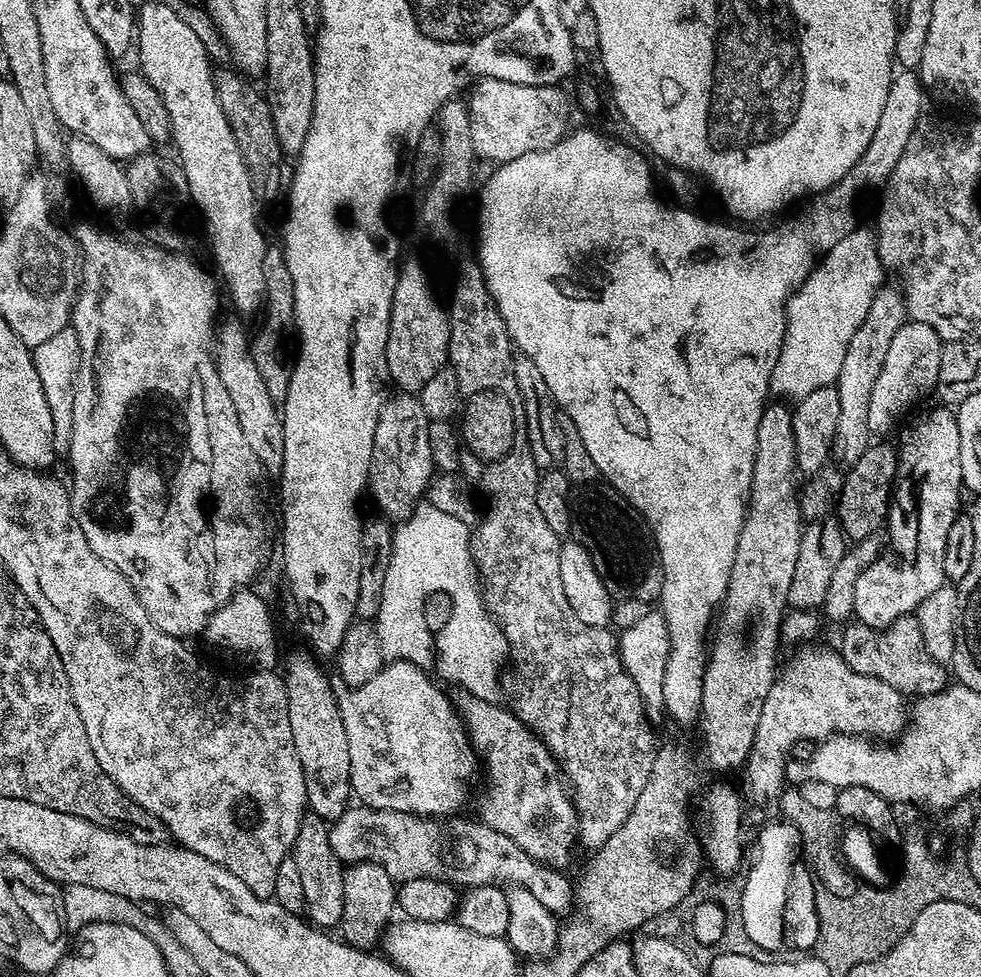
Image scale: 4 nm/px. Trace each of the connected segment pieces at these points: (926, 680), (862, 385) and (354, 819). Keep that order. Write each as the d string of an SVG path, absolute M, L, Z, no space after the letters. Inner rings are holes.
M909 614L898 618L888 628L871 628L859 622L852 622L844 630L838 651L844 657L844 661L858 674L878 680L881 685L887 687L889 684L890 687L896 688L892 690L909 697L912 695L912 698L938 694L950 684L949 669L930 658L922 642L922 630L915 615Z
M882 286L876 292L874 302L870 304L870 314L866 314L866 322L858 326L858 334L854 334L846 350L846 359L842 362L842 370L834 385L836 429L834 438L830 441L830 456L841 460L841 462L836 462L844 466L858 462L858 458L862 458L862 454L868 448L870 433L867 422L869 421L870 396L882 372L882 366L886 362L886 354L889 353L894 336L902 332L909 319L903 291L896 286L888 287Z
M371 805L350 806L331 825L330 842L336 857L345 865L370 862L382 866L397 882L422 880L436 864L442 828L435 819L412 812L386 811Z

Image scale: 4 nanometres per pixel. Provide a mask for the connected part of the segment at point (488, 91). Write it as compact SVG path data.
M480 78L475 81L476 89L472 92L472 97L467 97L466 103L470 110L470 134L474 142L474 150L477 157L488 160L496 160L495 162L503 162L506 160L513 160L514 158L522 158L522 154L530 154L538 150L546 150L553 148L559 140L565 139L568 128L568 100L564 97L563 87L553 86L551 84L519 84L518 82L506 82L498 78Z

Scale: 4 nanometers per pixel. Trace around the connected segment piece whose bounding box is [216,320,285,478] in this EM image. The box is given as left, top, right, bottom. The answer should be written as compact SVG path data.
M236 320L228 321L225 326L223 323L218 334L216 353L219 373L222 374L223 384L230 394L231 402L238 414L239 425L242 426L247 444L254 450L254 454L258 455L258 460L262 462L269 477L279 477L284 471L285 464L283 415L257 363L254 362L252 342L251 340L249 342L242 323Z

